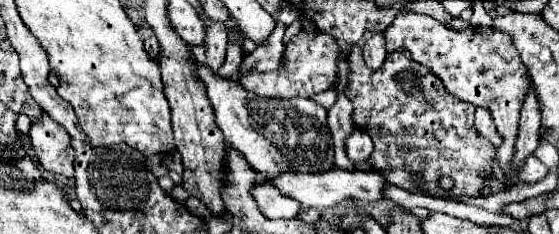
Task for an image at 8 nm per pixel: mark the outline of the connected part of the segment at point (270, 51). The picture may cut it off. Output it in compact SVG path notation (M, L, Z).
M276 21L276 27L268 35L266 43L262 43L256 51L252 51L250 55L244 57L242 71L248 71L248 69L256 69L256 71L278 69L282 53L284 53L284 41L282 41L284 33L286 33L286 25Z

